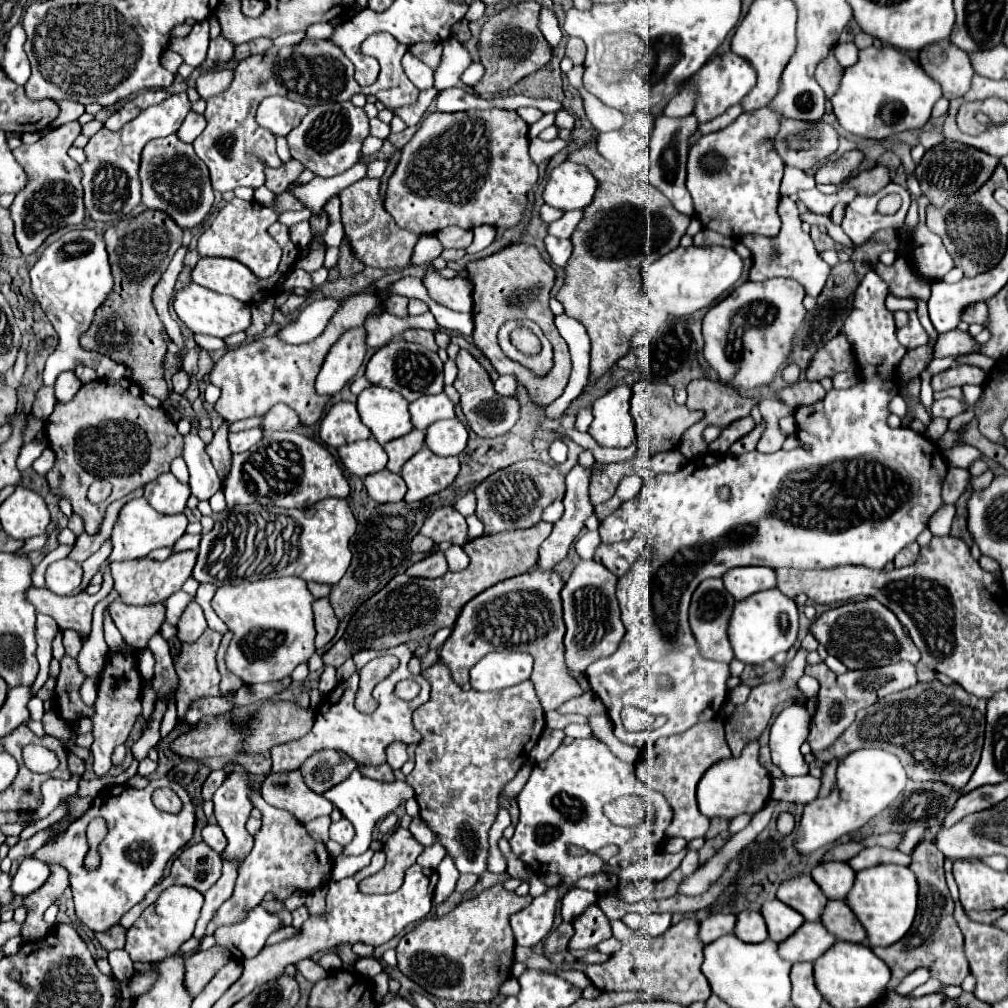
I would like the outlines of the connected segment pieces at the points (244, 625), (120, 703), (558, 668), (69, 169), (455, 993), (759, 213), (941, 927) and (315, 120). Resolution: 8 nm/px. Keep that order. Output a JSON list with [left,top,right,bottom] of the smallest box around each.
[[213,578,313,684],[91,644,143,776],[439,570,583,712],[9,122,85,254],[397,884,531,1002],[687,108,783,240],[871,840,969,992],[287,102,369,178]]

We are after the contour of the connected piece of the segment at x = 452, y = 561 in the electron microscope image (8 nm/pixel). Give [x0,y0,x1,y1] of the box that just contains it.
[445,546,469,572]

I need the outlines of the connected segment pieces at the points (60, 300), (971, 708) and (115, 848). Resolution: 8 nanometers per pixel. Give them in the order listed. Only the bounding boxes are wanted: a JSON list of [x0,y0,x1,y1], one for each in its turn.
[[31,228,131,386],[819,682,985,786],[33,778,195,932]]

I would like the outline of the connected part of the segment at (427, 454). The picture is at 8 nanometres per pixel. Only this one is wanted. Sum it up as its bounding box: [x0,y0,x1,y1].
[401,446,459,502]

